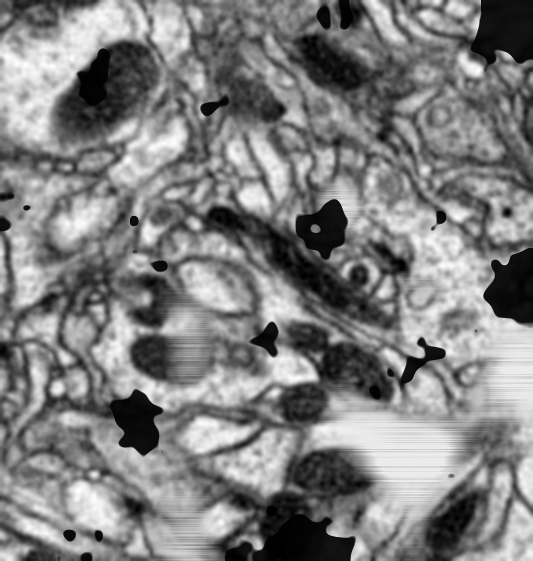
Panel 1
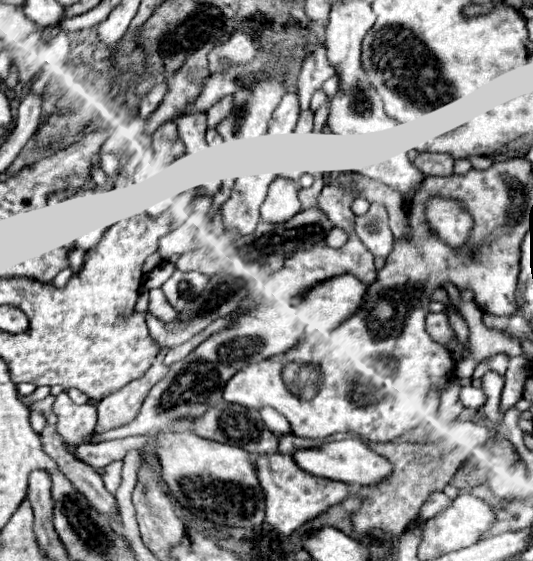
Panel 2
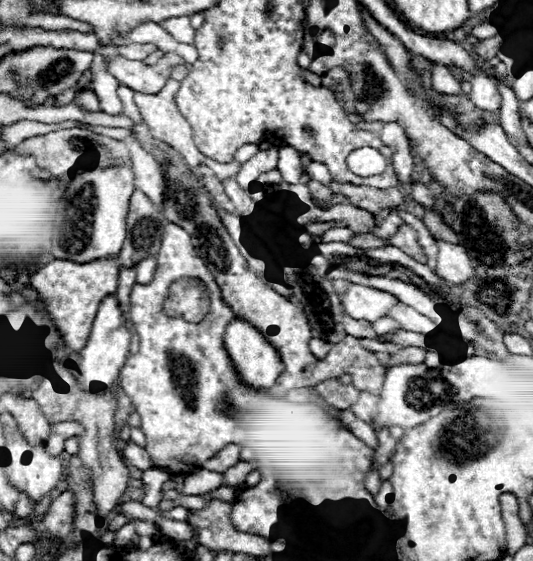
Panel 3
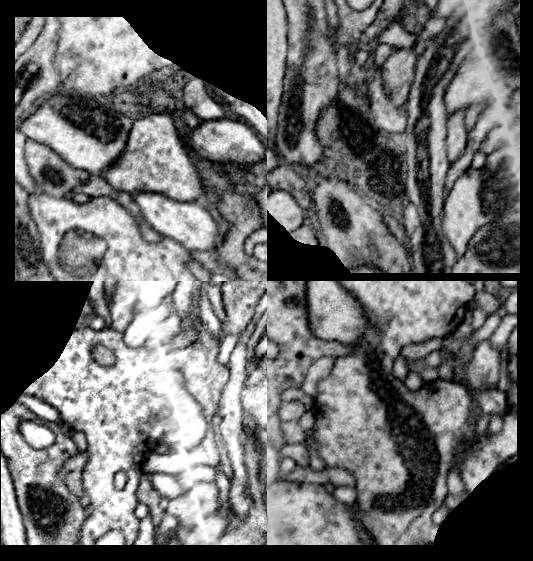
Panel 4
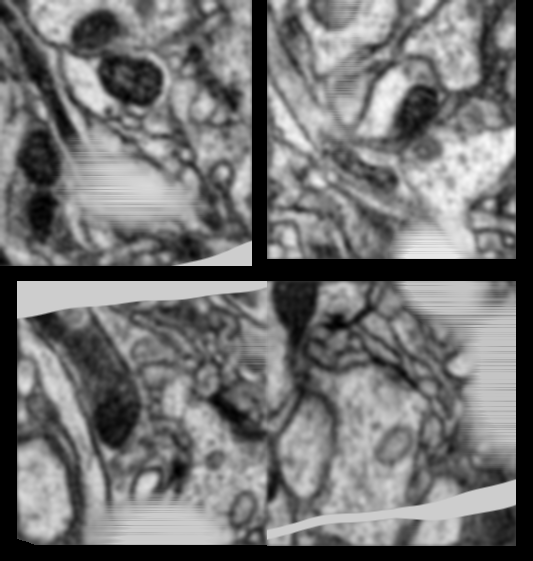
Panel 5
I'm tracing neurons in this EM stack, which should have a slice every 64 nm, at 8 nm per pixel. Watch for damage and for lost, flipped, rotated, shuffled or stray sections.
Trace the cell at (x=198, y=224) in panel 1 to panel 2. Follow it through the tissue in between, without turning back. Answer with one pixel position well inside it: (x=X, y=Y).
(x=336, y=238)

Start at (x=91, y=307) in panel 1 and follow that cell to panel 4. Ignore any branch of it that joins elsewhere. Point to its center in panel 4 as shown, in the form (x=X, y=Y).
(x=412, y=352)

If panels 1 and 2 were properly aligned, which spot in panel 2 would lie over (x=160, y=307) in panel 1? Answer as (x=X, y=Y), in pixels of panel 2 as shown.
(x=372, y=321)

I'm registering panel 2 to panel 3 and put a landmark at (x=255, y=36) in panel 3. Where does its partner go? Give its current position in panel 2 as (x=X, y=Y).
(x=41, y=334)

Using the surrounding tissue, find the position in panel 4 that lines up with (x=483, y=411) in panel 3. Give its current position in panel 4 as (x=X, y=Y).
(x=487, y=236)

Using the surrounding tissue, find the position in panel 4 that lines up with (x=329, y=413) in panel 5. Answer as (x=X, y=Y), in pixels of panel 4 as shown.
(x=381, y=324)

